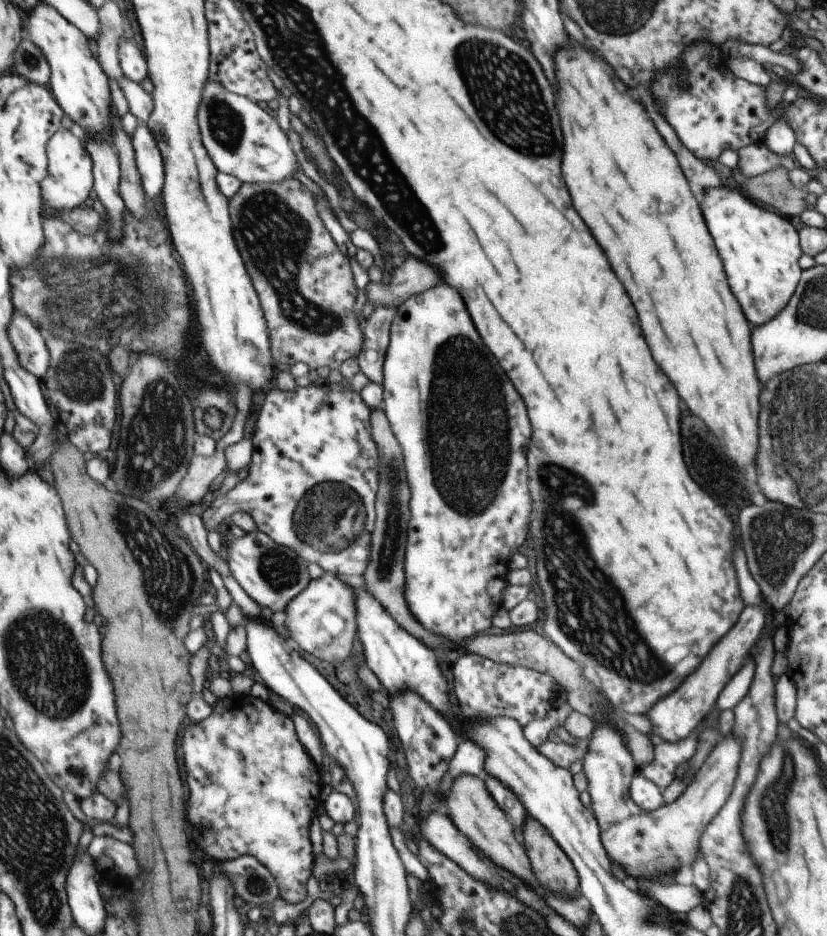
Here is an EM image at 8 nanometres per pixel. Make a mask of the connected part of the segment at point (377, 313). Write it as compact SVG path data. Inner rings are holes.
M375 306L369 316L363 320L364 348L357 354L359 371L367 376L369 382L381 384L383 380L382 364L388 347L390 324L395 316L393 306Z

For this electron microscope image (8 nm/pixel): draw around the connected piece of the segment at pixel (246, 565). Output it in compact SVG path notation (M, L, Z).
M259 529L246 533L243 538L231 540L227 545L229 566L233 576L239 580L245 592L256 600L264 609L273 612L285 612L289 604L305 592L311 584L307 570L308 562L296 550L276 543L268 534Z

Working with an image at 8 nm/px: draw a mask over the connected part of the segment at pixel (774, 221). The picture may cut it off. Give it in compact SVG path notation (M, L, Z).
M727 186L703 190L705 194L701 206L705 206L705 222L709 222L713 238L717 238L717 250L721 250L721 262L729 290L749 322L765 324L783 310L795 292L801 272L797 258L802 251L797 244L797 232L787 220L767 212L767 208L757 208Z

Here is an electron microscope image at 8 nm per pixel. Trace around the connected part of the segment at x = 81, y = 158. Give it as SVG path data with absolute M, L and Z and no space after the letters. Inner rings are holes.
M62 129L53 136L48 146L49 176L41 182L44 202L61 213L79 208L94 190L94 162L80 132Z

